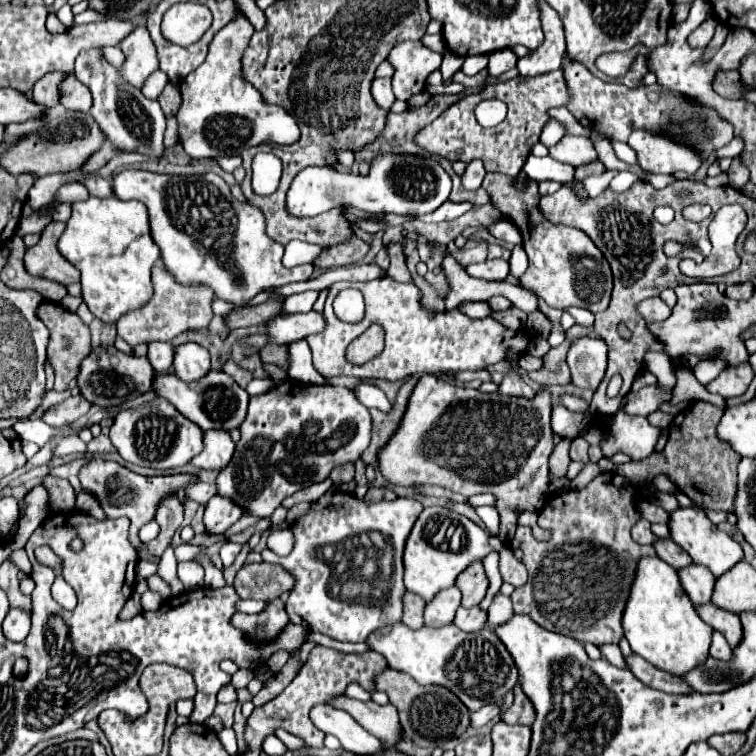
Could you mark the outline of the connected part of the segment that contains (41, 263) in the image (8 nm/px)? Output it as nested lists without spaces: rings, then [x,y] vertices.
[[[51,221],[42,231],[38,245],[26,249],[24,265],[30,275],[70,285],[80,281],[80,271],[72,267],[70,261],[66,261],[57,249],[62,231],[64,222]]]

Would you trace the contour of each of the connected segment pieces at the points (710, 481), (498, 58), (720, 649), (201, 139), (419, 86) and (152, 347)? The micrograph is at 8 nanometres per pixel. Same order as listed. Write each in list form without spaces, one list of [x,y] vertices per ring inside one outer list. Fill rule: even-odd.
[[[702,401],[692,403],[688,409],[684,409],[672,419],[672,431],[662,453],[652,453],[642,461],[618,465],[616,473],[628,477],[628,481],[636,481],[636,485],[644,485],[658,475],[668,475],[676,483],[676,487],[694,501],[696,507],[734,513],[732,505],[736,499],[736,467],[740,463],[740,455],[728,449],[728,445],[718,439],[716,425],[720,417],[722,409],[718,409],[716,405]]]
[[[504,49],[504,51],[498,51],[496,55],[490,55],[490,65],[488,65],[488,73],[498,77],[510,69],[516,67],[516,55],[510,51],[510,49]]]
[[[712,631],[712,645],[710,645],[710,655],[722,661],[728,661],[732,657],[732,649],[728,641],[720,635],[720,631]]]
[[[240,13],[238,19],[234,19],[214,35],[208,47],[206,61],[178,85],[182,97],[180,111],[176,115],[178,137],[184,151],[192,159],[240,155],[244,149],[266,141],[292,145],[300,139],[300,127],[294,117],[280,105],[266,105],[262,95],[242,77],[240,59],[250,43],[252,33],[254,27]],[[200,77],[202,81],[196,83],[196,79]],[[206,81],[210,83],[206,85]]]
[[[402,41],[390,51],[386,61],[394,67],[392,91],[396,99],[408,101],[422,93],[428,75],[440,69],[442,55],[430,51],[422,41]]]
[[[152,341],[152,343],[148,343],[148,355],[146,357],[150,359],[156,373],[164,373],[172,365],[174,345],[162,343],[162,341]]]

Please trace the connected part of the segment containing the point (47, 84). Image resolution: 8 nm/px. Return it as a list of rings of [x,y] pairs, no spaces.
[[[46,73],[32,91],[32,97],[40,105],[48,105],[50,109],[60,103],[60,83],[66,79],[66,73]]]

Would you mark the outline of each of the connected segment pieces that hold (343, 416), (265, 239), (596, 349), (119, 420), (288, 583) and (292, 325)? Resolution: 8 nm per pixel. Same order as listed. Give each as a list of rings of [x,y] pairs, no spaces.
[[[286,379],[268,393],[252,397],[232,461],[218,473],[216,493],[242,505],[244,513],[270,517],[292,493],[324,481],[330,471],[356,461],[370,443],[368,409],[344,387],[310,387]]]
[[[130,169],[130,171],[120,171],[112,177],[112,191],[118,199],[138,199],[148,207],[150,235],[160,249],[166,269],[186,285],[204,283],[212,287],[218,299],[230,301],[234,305],[244,305],[248,299],[252,299],[254,295],[258,295],[268,287],[280,287],[294,281],[308,281],[312,275],[314,269],[312,265],[298,265],[292,269],[286,269],[282,265],[284,247],[276,243],[272,237],[268,237],[264,213],[258,207],[240,203],[236,197],[232,197],[228,183],[216,173],[182,177],[182,175],[160,175],[142,169]]]
[[[600,337],[574,339],[570,343],[566,363],[576,387],[596,389],[606,371],[606,343]]]
[[[154,399],[136,409],[120,411],[114,417],[114,425],[110,427],[110,441],[122,459],[152,469],[174,469],[186,465],[202,451],[202,435],[204,433],[198,425],[180,415],[178,409],[174,409],[174,405],[164,399]]]
[[[252,563],[244,565],[234,579],[234,589],[242,599],[272,601],[282,593],[290,593],[294,585],[292,573],[280,569],[280,565]]]
[[[292,313],[268,321],[266,335],[268,335],[268,343],[290,345],[312,333],[320,333],[324,325],[326,323],[322,313]]]

